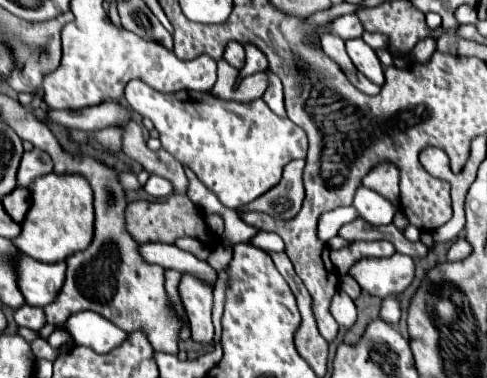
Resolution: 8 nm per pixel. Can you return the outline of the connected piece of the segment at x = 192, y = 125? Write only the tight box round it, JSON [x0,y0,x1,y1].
[125,81,307,209]

